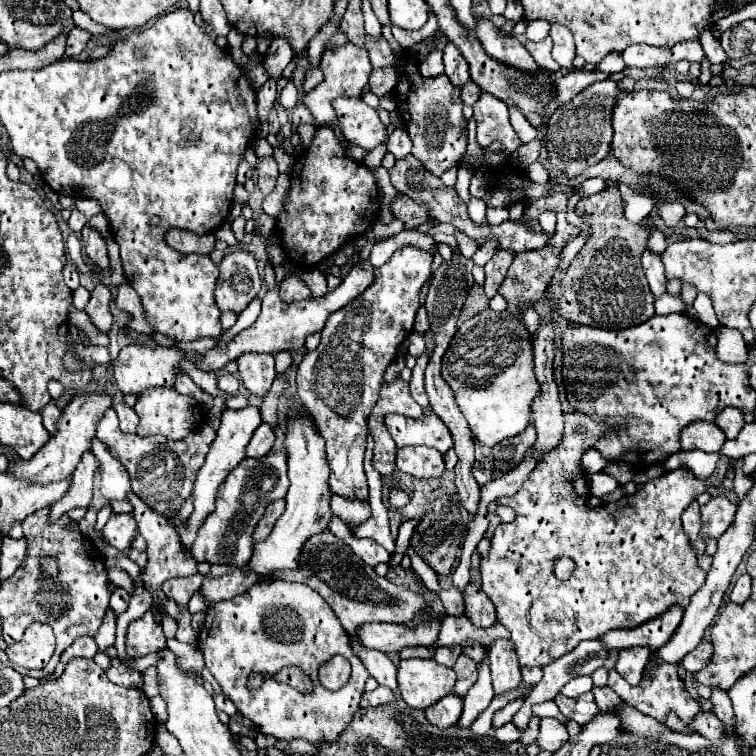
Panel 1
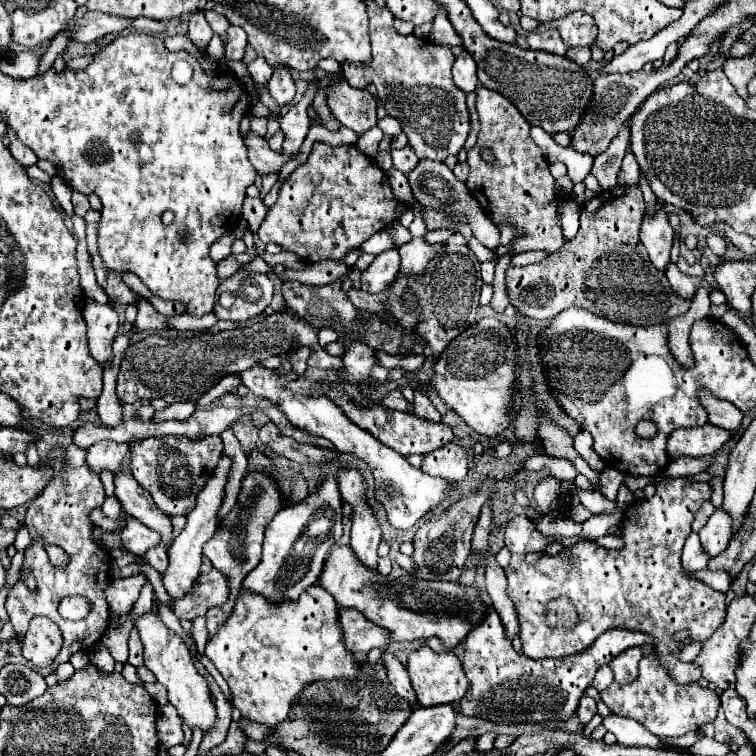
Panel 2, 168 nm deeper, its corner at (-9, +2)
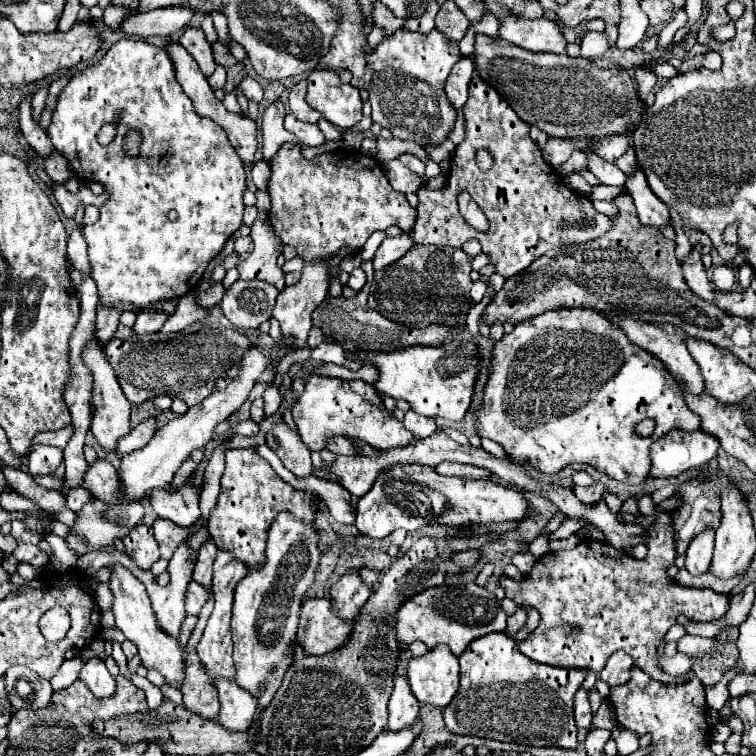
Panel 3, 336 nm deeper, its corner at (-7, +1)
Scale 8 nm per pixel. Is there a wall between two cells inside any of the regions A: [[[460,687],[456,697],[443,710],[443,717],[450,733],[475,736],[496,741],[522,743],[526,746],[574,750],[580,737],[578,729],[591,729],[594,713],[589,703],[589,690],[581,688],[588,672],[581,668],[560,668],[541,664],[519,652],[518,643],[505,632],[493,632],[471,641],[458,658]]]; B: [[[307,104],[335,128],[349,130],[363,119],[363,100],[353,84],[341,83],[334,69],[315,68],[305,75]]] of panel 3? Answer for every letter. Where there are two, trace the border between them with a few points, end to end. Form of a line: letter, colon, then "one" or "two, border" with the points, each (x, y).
A: two, border (580, 688), (576, 691), (573, 698), (573, 716), (575, 725), (578, 728)
B: one

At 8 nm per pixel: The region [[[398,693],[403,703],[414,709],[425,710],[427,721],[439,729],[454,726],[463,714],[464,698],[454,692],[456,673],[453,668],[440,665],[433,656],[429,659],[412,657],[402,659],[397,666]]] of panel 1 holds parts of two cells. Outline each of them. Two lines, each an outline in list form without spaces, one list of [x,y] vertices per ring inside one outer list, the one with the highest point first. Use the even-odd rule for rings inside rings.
[[[433,656],[429,659],[412,657],[402,659],[397,666],[398,693],[403,703],[414,709],[427,710],[436,702],[441,701],[446,695],[452,693],[457,680],[453,668],[440,665]]]
[[[454,691],[442,698],[425,710],[427,721],[432,722],[439,729],[446,729],[454,726],[463,714],[464,698]]]

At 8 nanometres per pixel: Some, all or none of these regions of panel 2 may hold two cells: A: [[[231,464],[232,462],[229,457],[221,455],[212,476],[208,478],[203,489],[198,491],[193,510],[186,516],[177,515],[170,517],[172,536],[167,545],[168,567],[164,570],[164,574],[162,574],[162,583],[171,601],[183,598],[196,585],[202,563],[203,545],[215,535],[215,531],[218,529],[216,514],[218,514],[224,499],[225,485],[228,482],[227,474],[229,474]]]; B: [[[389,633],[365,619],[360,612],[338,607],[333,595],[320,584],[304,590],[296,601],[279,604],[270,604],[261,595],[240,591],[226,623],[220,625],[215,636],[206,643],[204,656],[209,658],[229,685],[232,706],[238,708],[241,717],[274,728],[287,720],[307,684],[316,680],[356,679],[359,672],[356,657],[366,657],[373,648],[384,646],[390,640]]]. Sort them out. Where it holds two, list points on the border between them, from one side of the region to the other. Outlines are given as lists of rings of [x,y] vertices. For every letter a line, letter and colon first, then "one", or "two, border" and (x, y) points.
A: two, border (186, 516), (182, 529), (168, 548)
B: two, border (338, 607), (336, 613), (342, 632), (343, 645), (355, 657)

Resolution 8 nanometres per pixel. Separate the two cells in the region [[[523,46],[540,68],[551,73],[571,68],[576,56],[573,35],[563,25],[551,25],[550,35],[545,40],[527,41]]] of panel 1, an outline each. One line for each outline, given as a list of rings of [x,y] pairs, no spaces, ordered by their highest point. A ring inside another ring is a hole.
[[[551,25],[550,39],[553,43],[553,58],[561,68],[571,68],[575,54],[575,42],[566,26]]]
[[[550,37],[536,42],[527,41],[523,46],[530,52],[531,57],[540,68],[551,73],[560,70],[561,66],[553,58],[553,43]]]

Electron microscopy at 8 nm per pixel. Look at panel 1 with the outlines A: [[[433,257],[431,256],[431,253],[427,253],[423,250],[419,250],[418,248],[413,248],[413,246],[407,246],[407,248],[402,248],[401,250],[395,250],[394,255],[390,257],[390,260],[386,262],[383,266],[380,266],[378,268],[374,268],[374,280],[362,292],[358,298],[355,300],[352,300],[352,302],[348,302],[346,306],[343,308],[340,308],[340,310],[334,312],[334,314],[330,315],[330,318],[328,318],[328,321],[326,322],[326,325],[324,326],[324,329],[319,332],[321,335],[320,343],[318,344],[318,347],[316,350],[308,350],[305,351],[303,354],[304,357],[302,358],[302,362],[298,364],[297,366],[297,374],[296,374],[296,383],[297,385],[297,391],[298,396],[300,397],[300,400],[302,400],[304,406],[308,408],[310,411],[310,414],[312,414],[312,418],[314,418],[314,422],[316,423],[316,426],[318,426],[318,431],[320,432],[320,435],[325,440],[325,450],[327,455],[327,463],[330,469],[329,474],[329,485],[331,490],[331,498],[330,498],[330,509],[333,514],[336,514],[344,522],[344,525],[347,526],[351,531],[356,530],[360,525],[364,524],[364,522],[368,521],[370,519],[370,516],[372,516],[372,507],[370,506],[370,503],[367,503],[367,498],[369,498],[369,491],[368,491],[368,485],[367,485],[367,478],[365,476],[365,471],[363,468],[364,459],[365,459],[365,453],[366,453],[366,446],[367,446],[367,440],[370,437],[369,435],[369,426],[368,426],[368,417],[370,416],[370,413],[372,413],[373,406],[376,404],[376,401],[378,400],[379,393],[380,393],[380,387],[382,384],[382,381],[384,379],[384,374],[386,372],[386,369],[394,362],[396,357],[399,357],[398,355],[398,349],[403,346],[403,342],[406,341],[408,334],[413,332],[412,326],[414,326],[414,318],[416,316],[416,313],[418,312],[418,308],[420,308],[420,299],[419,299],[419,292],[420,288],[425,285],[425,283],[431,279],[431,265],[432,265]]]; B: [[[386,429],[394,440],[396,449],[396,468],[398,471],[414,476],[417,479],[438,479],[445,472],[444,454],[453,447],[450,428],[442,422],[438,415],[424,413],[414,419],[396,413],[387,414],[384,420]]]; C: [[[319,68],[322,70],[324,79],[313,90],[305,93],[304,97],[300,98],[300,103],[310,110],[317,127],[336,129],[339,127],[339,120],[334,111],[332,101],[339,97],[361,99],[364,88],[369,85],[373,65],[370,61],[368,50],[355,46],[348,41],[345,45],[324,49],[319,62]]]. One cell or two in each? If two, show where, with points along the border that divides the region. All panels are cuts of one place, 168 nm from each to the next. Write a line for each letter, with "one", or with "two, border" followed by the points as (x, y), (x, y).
A: two, border (331, 493), (343, 496), (356, 496), (366, 501)
B: two, border (397, 448), (404, 445), (425, 445), (443, 454)
C: one

